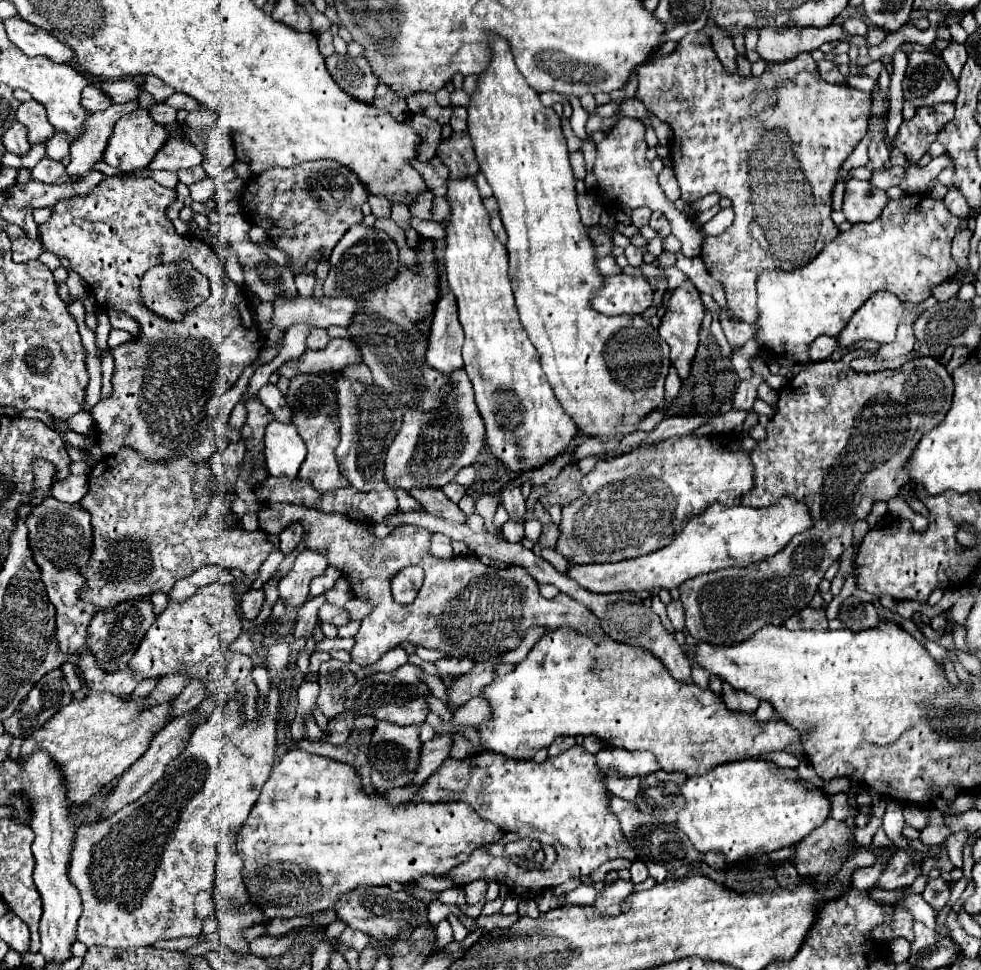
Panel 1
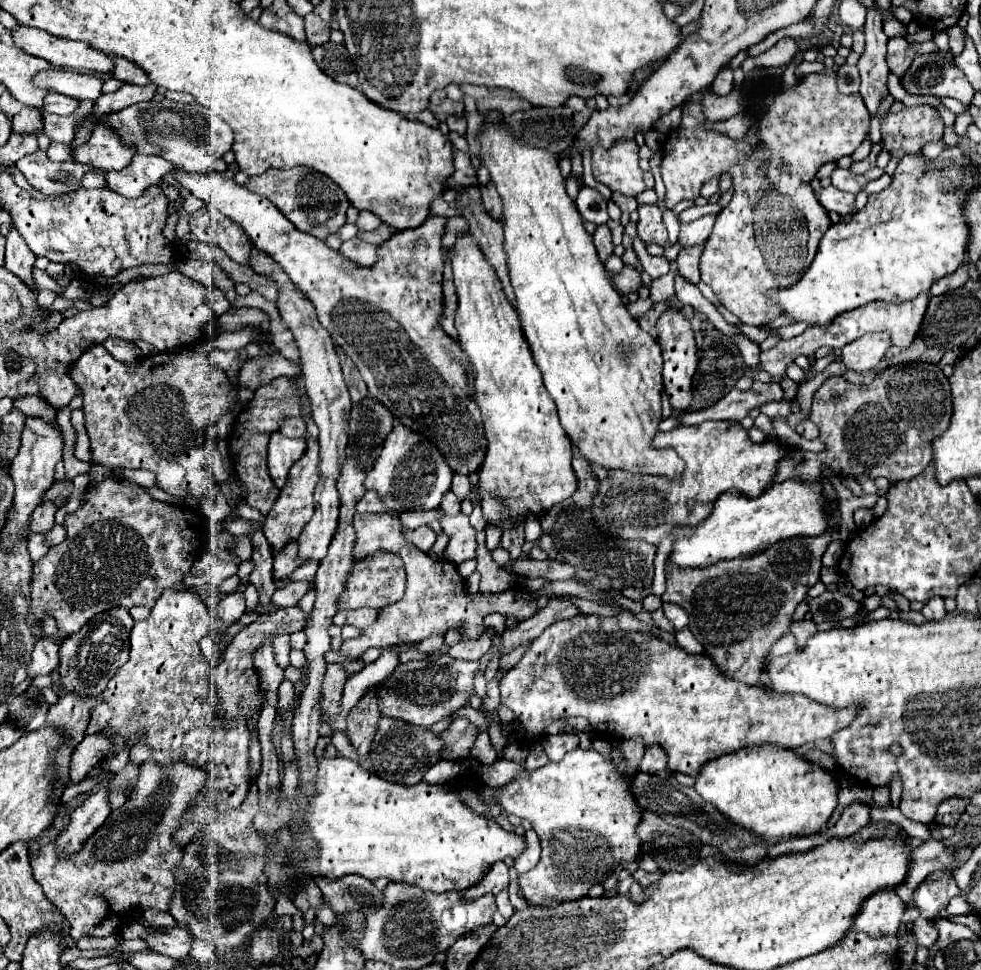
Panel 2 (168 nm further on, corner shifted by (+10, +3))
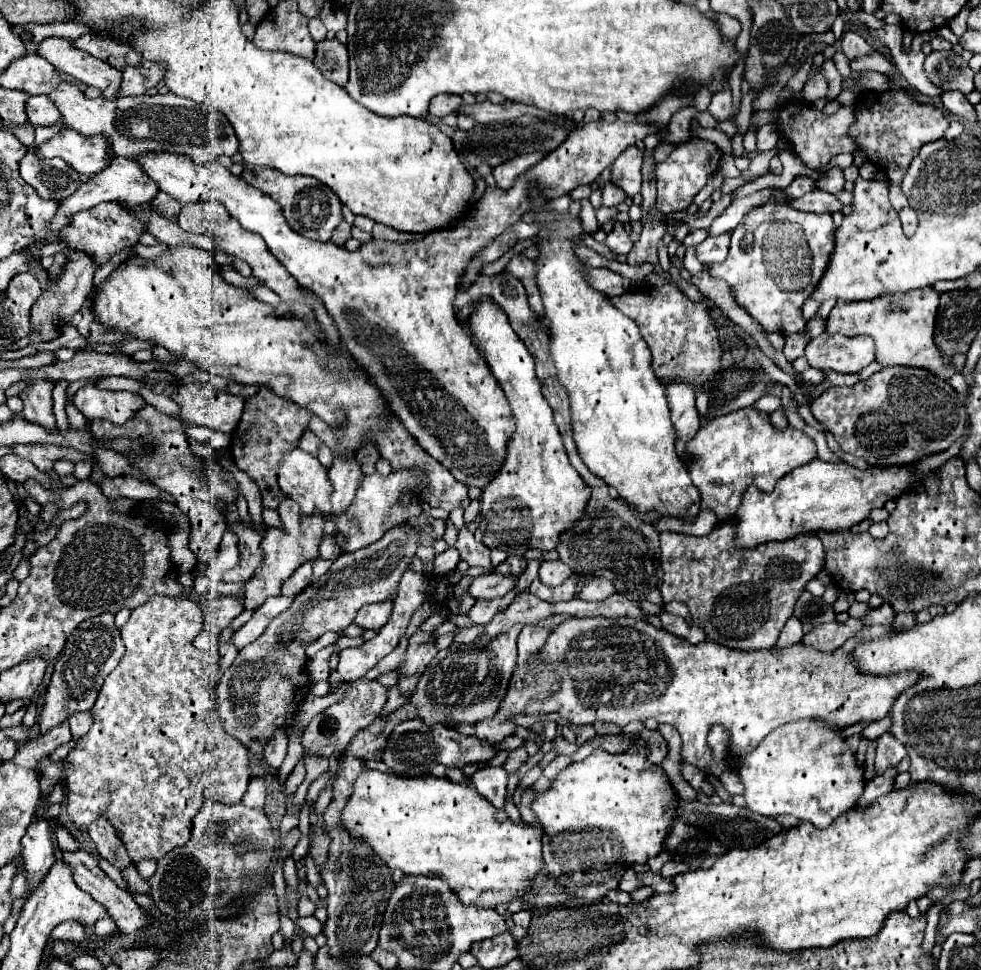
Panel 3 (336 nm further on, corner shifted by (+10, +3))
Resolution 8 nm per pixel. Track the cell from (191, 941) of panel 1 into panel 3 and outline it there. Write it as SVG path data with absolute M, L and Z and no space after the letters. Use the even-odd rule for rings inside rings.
M67 920L67 922L61 922L59 926L55 926L55 928L51 930L49 939L55 940L55 938L73 940L73 942L83 942L87 936L85 936L85 928L83 928L79 922Z

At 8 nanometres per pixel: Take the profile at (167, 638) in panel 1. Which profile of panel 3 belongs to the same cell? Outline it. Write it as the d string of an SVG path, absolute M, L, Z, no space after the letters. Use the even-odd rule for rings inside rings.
M153 596L145 606L131 610L131 618L119 628L127 650L125 658L119 660L99 690L91 710L91 730L75 742L65 758L69 822L79 832L87 832L99 816L105 816L117 834L121 834L119 838L133 862L143 858L159 860L169 850L185 844L191 838L191 820L207 800L237 804L249 784L249 750L237 738L225 734L215 714L213 690L207 686L211 678L203 670L203 652L191 644L201 630L201 608L187 598Z

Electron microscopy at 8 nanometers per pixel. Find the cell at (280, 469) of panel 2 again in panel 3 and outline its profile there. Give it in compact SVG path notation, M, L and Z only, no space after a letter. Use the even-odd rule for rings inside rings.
M299 448L285 454L279 468L279 486L305 514L331 512L329 494L333 492L333 486L329 484L327 470L315 456Z

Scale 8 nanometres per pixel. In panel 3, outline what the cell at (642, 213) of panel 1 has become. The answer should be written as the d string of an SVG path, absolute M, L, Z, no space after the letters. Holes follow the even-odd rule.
M607 182L607 184L601 184L601 198L603 198L601 200L603 206L617 206L625 200L625 192L613 186L611 182Z

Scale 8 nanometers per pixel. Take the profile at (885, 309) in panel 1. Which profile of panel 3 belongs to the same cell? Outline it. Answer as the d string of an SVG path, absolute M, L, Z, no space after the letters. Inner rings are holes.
M931 286L913 290L911 294L883 294L865 302L837 302L827 318L827 332L839 332L845 336L869 334L875 340L877 362L887 366L911 366L925 368L935 376L949 380L957 370L949 356L943 356L935 346L935 318L939 308L939 292Z

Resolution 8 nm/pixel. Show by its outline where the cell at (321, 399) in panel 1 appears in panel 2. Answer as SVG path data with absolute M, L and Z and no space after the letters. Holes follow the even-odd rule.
M307 436L305 440L307 440L305 454L289 470L287 484L283 486L281 496L277 498L277 502L273 504L271 512L267 514L267 518L263 522L263 534L269 540L269 544L271 544L273 550L281 550L281 546L285 546L287 540L297 540L299 534L301 534L301 530L303 530L303 526L311 520L311 516L314 514L315 504L313 497L315 486L321 480L321 472L319 472L321 456L319 456L319 444L317 444L317 440L313 440L311 436Z

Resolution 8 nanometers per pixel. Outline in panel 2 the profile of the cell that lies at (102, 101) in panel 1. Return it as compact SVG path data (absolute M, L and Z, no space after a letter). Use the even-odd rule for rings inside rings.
M55 92L45 96L45 114L69 116L77 108L79 108L79 102L75 98L69 98L69 96L63 96L63 94L55 94Z

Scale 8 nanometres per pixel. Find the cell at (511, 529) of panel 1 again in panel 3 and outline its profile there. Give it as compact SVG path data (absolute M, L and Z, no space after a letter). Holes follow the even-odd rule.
M461 528L459 532L459 538L457 538L457 550L461 554L463 560L469 562L469 566L481 566L481 568L491 568L491 550L483 544L483 542L477 542L473 538L473 534L469 532L469 528Z

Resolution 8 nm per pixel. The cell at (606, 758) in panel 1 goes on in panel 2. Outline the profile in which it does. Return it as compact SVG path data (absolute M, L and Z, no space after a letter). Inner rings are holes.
M649 746L645 748L645 754L639 762L639 770L647 774L657 774L661 778L671 778L671 770L667 768L667 758L661 746Z

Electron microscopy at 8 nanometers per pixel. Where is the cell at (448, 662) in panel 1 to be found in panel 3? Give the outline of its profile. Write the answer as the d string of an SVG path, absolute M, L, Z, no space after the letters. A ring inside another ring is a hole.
M525 592L525 594L515 596L513 604L505 612L497 614L485 626L485 632L477 640L483 642L483 644L487 644L491 638L507 632L515 624L521 624L521 626L525 626L525 624L539 624L541 620L547 620L551 616L553 616L553 608L551 608L549 602L539 600L531 592Z

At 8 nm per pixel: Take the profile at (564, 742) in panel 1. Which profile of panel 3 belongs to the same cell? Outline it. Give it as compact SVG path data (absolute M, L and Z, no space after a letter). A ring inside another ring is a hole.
M623 734L619 736L595 736L593 740L589 740L585 746L579 748L579 752L573 756L573 760L583 760L589 754L593 754L595 750L607 750L607 752L623 752L629 746L629 738L625 738Z

